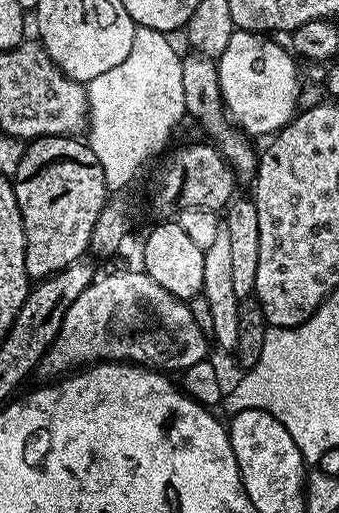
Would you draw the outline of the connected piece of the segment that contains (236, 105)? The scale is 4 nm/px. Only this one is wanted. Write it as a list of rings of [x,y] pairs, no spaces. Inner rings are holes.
[[[236,29],[228,49],[216,59],[222,101],[231,120],[251,137],[273,136],[294,118],[300,107],[295,56],[274,39],[277,38],[266,33]]]

